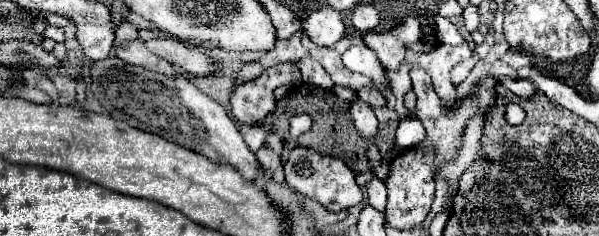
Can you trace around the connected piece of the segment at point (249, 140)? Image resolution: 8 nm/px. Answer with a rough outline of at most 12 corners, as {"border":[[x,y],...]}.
{"border":[[239,125],[245,142],[254,153],[265,144],[271,125]]}

